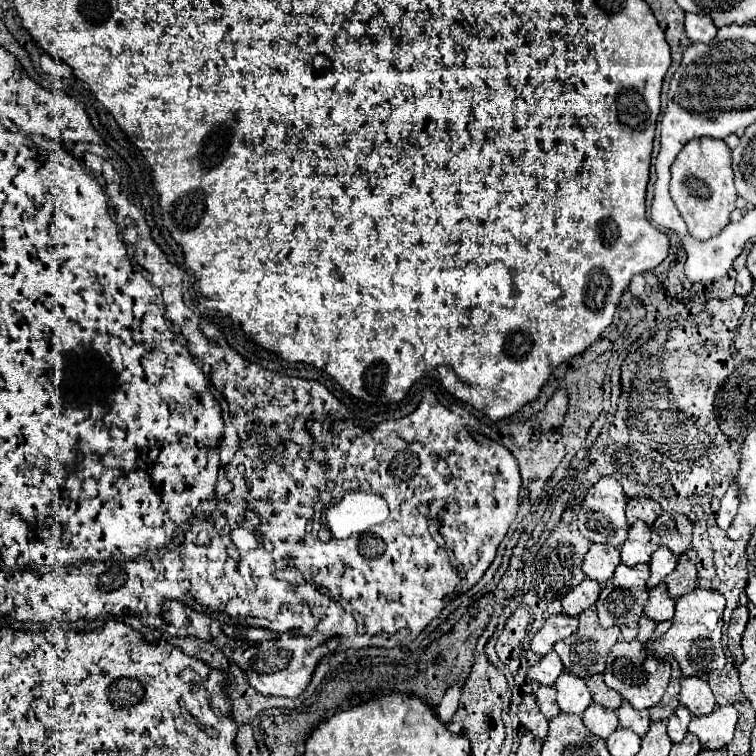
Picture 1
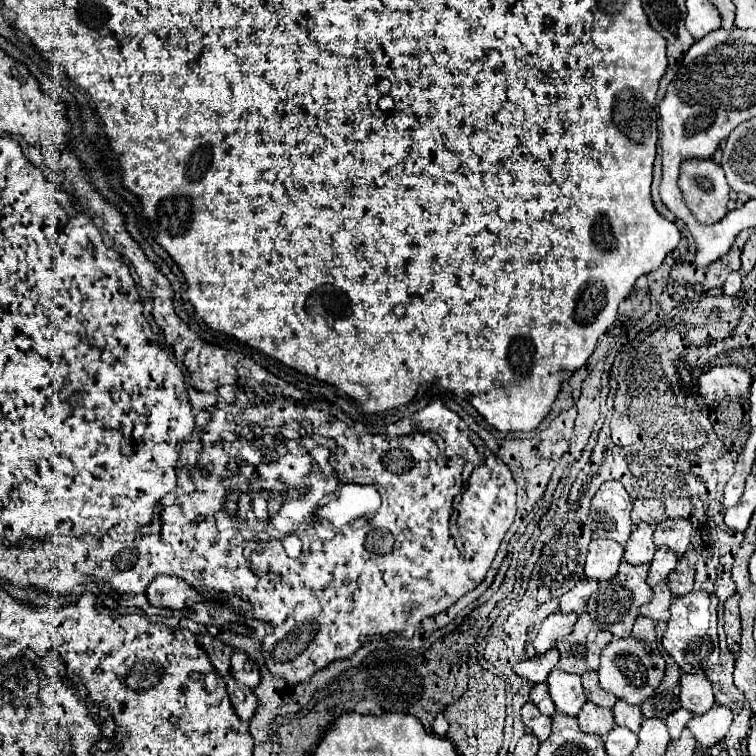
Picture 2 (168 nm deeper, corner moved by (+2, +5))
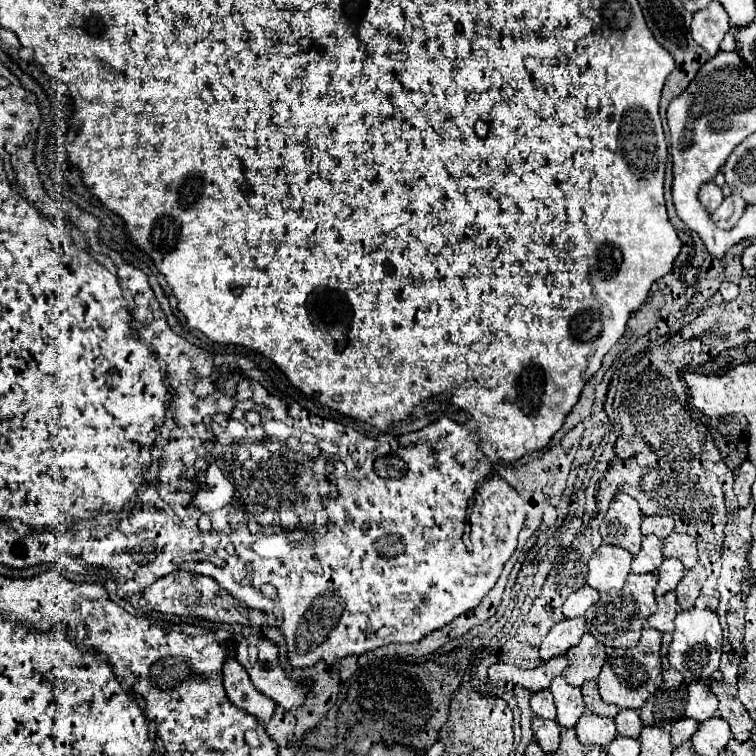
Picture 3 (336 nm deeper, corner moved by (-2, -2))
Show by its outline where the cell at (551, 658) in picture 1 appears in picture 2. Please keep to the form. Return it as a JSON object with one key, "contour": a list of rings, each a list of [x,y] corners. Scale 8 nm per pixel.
{"contour":[[[552,647],[544,655],[536,655],[534,659],[526,659],[514,665],[516,675],[522,679],[528,679],[530,683],[544,683],[550,675],[550,671],[558,665],[558,649]]]}

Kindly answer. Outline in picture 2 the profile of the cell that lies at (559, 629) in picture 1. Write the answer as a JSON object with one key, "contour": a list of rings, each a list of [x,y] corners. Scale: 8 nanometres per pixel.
{"contour":[[[552,613],[548,615],[542,625],[540,625],[540,631],[534,639],[534,649],[536,653],[546,653],[548,649],[554,647],[556,639],[558,637],[564,637],[564,635],[570,635],[572,633],[572,627],[576,623],[576,615],[574,613]]]}

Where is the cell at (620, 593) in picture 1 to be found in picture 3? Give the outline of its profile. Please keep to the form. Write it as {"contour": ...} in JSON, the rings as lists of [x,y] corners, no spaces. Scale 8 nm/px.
{"contour":[[[630,574],[622,590],[610,590],[600,594],[600,600],[590,606],[590,610],[584,614],[588,632],[610,648],[632,648],[640,640],[644,620],[656,610],[656,574]]]}

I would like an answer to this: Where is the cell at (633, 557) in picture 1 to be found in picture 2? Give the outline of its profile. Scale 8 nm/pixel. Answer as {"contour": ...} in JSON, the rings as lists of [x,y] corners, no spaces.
{"contour":[[[648,523],[636,525],[624,547],[624,559],[630,565],[650,563],[654,557],[654,551],[656,551],[656,545],[652,543],[652,527]]]}

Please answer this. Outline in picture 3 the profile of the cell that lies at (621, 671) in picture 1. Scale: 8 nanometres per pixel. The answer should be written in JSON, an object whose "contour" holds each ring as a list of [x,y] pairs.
{"contour":[[[644,628],[638,646],[628,650],[612,650],[602,666],[598,676],[598,692],[604,702],[616,704],[620,708],[642,708],[644,702],[660,688],[662,684],[662,666],[660,666],[660,638],[662,634]]]}

